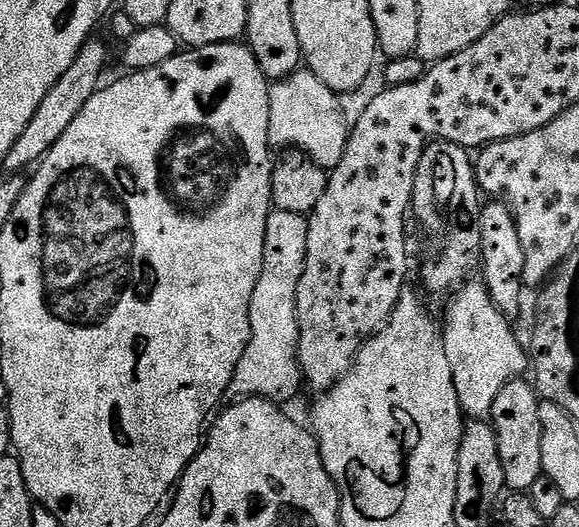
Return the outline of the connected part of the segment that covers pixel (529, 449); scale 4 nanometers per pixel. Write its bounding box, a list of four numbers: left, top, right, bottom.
[489,379,543,493]

